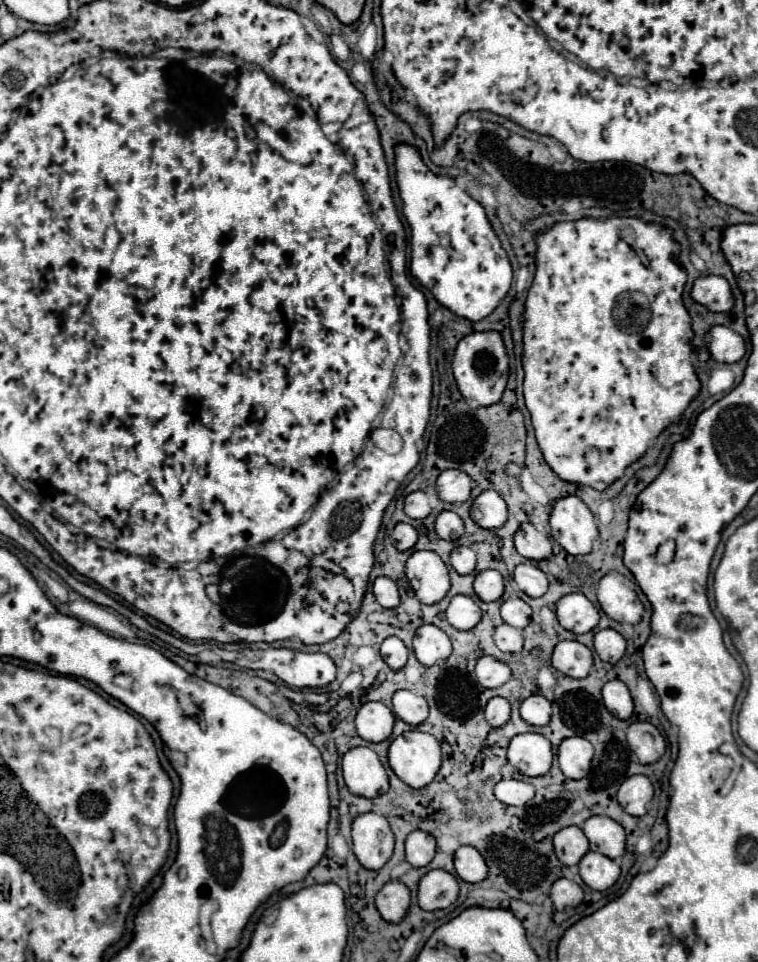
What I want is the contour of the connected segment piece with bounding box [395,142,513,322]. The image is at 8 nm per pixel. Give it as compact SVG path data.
M405 142L395 144L395 180L399 186L399 196L403 200L403 214L411 226L411 274L433 292L439 304L443 304L457 316L471 322L483 320L507 296L513 278L507 252L503 250L495 230L491 228L483 206L473 200L465 188L457 186L451 176L433 174L423 162L421 150Z

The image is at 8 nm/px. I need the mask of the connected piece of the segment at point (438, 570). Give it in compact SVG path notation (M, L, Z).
M415 550L407 560L405 574L409 580L419 580L419 590L415 594L423 604L435 604L443 600L451 586L445 562L431 550Z

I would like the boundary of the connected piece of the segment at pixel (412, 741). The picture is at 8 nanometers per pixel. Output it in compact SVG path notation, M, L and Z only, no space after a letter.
M407 730L391 742L389 766L411 788L423 788L441 766L439 742L427 732Z

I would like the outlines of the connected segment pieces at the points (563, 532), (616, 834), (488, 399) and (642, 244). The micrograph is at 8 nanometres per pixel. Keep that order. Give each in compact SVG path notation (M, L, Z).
M565 496L555 500L551 508L551 536L569 554L589 554L593 542L597 540L597 524L583 500L579 496Z
M591 816L583 822L583 832L589 838L591 850L609 858L619 858L625 852L625 832L607 816Z
M497 330L471 332L471 334L463 336L457 344L451 366L453 366L453 376L457 382L457 388L465 400L475 402L479 406L491 406L501 400L507 378L509 378L509 356L507 356L505 342Z
M583 218L575 222L559 222L537 236L537 274L527 294L525 316L523 316L523 346L525 346L523 394L525 394L525 406L531 412L531 422L543 458L561 480L585 484L595 490L605 490L613 480L617 480L625 472L625 468L633 460L645 454L651 438L657 438L667 424L681 418L689 400L699 392L699 380L689 360L689 356L693 354L693 348L689 346L689 340L693 338L691 318L681 300L687 274L683 268L679 268L679 264L671 262L671 254L677 252L679 246L673 242L671 230L659 228L657 224L645 224L639 218L607 218L607 220Z

